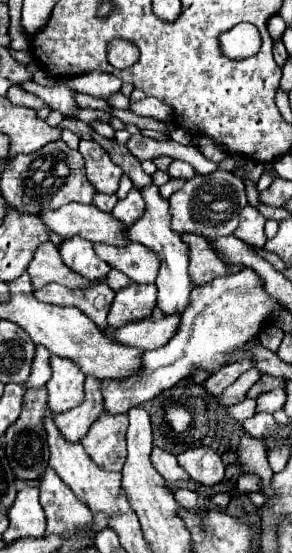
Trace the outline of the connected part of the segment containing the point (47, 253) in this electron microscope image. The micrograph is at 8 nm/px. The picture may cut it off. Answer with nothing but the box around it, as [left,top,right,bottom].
[28,242,94,288]

